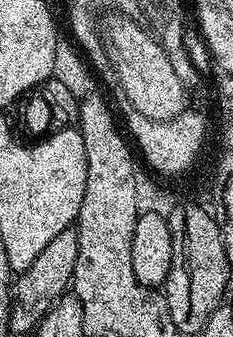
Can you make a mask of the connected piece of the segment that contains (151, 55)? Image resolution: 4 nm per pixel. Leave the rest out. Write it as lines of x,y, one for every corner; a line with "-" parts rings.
121,23
111,29
110,49
106,51
110,58
110,69
122,85
122,94
131,102
132,110
154,121
168,122
183,113
187,106
186,86
176,76
172,60
160,48
157,37
150,31
140,28
139,24

